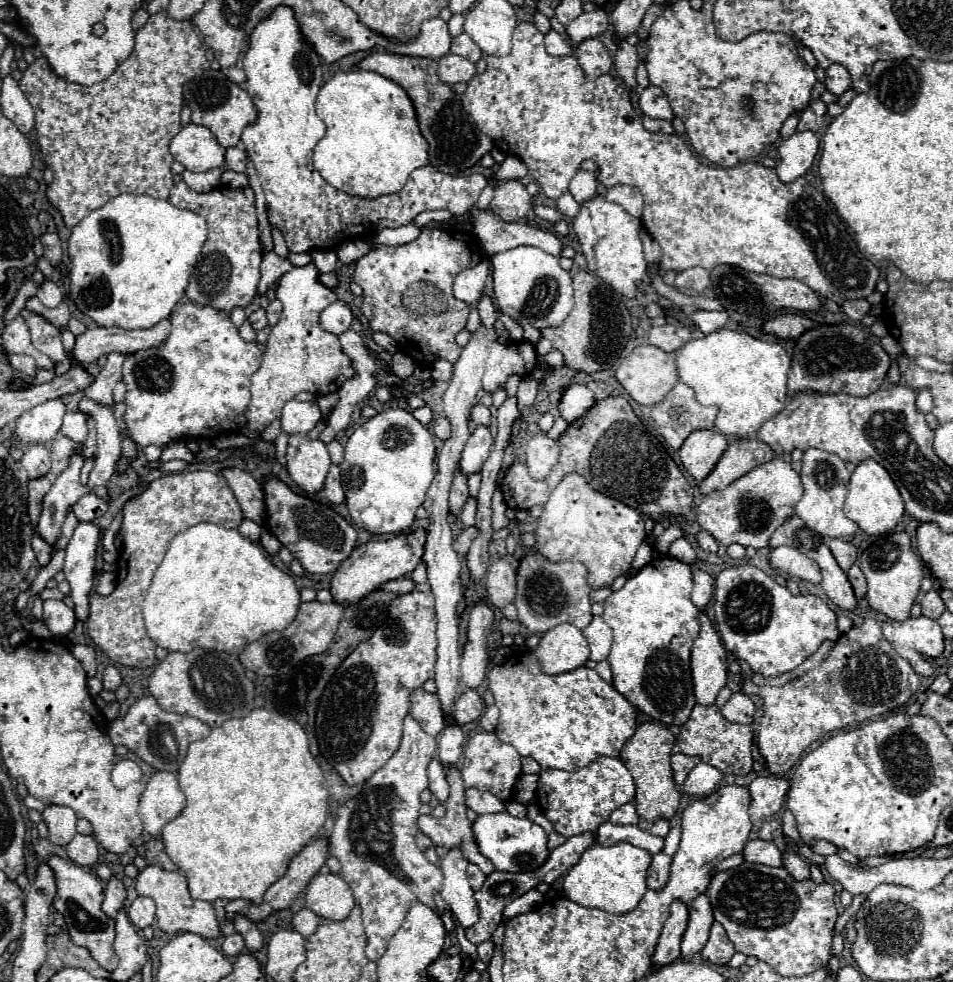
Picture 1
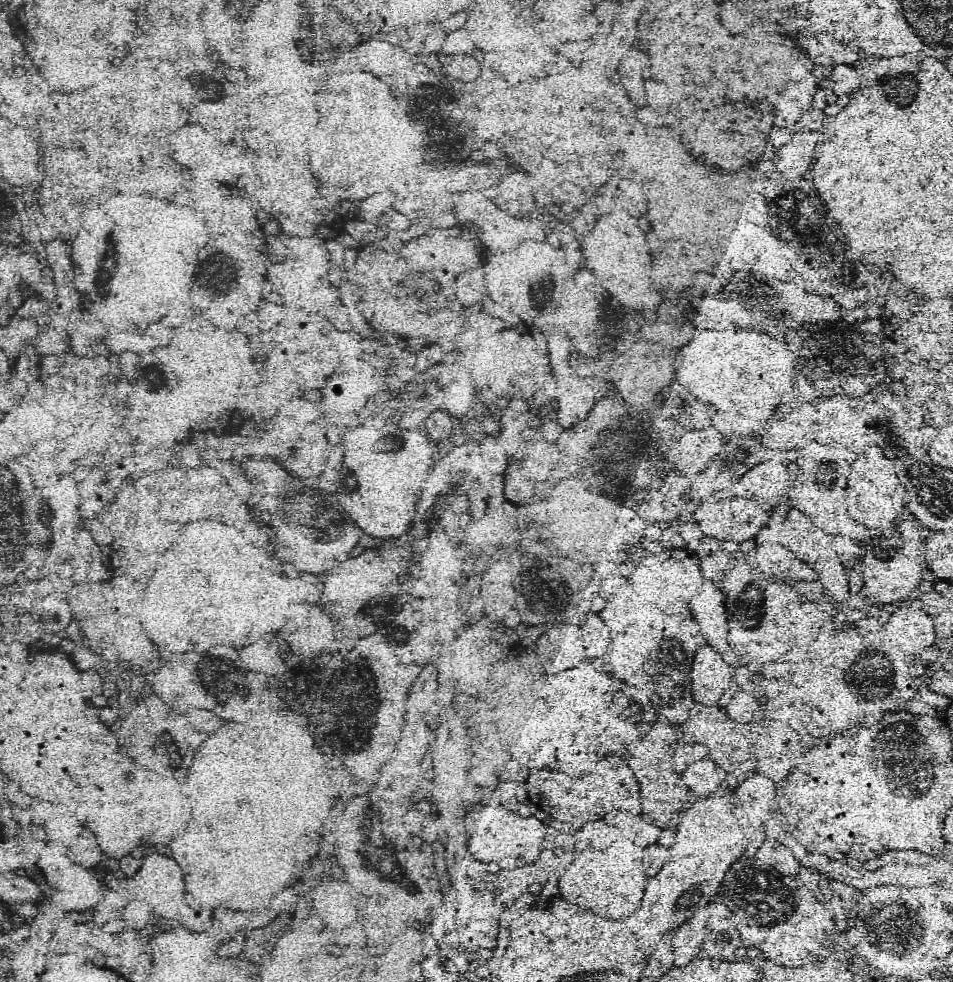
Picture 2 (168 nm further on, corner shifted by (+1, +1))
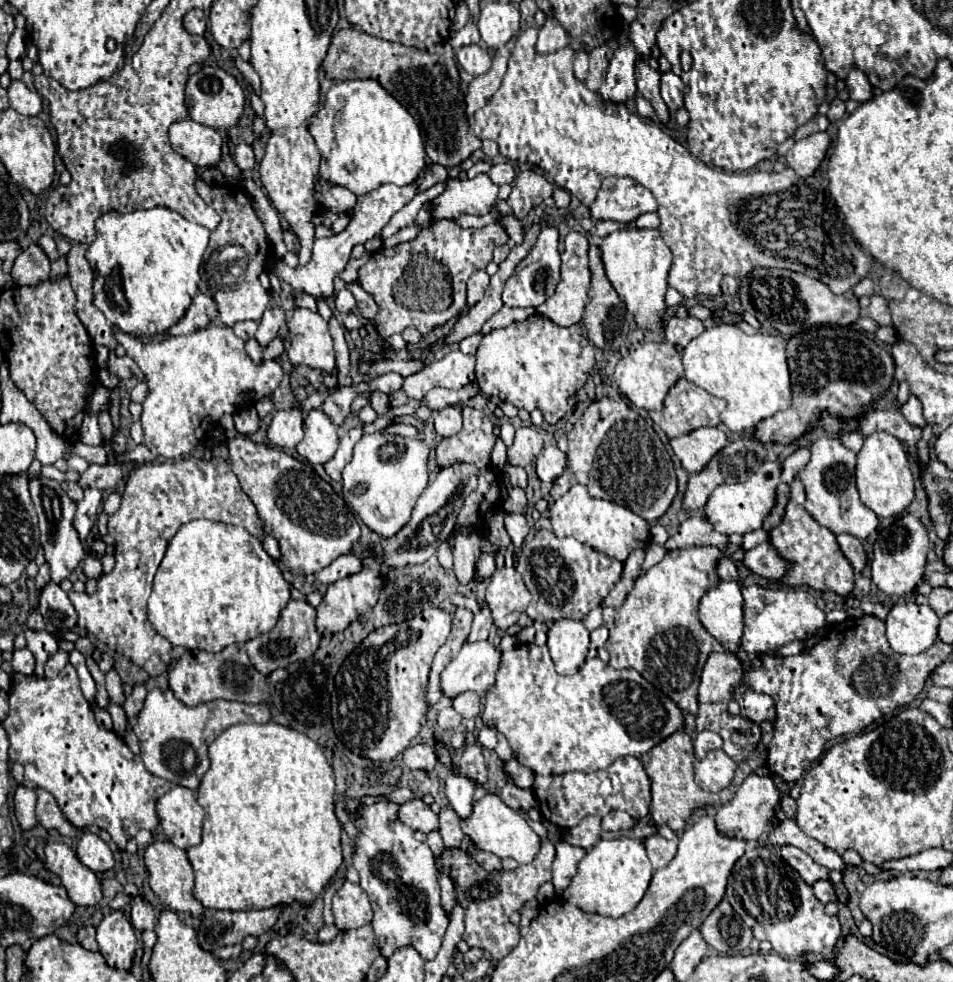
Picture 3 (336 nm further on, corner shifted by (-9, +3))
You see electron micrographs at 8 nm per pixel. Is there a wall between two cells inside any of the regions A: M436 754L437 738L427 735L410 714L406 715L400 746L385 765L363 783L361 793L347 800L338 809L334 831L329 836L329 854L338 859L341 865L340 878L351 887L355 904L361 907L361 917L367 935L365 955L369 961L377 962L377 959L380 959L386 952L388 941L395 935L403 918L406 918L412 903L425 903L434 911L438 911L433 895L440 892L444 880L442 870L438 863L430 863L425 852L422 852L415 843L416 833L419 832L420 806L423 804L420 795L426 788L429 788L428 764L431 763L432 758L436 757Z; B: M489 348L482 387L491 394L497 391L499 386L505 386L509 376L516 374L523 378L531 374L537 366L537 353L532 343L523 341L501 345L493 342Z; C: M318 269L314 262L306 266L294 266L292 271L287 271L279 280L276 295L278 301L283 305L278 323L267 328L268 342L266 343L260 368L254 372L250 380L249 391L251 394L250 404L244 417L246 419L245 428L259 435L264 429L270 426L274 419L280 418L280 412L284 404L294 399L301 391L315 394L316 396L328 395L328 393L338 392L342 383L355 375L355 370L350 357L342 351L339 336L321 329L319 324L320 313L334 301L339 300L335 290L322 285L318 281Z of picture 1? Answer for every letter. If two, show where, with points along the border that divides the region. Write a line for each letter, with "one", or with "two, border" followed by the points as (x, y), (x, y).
A: one
B: one
C: one

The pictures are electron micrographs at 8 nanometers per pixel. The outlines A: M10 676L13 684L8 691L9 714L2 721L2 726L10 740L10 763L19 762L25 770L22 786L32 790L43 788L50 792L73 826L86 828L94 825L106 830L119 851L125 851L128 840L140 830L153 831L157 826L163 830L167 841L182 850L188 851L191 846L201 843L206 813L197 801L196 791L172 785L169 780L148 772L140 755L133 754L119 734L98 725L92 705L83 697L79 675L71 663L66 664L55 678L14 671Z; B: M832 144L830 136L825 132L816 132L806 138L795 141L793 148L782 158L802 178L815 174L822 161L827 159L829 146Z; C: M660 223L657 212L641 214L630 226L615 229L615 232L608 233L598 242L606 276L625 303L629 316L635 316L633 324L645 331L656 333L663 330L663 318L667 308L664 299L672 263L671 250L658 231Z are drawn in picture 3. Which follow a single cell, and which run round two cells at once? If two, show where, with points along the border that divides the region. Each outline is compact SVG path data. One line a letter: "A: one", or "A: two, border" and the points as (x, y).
A: two, border (172, 785), (155, 801), (155, 812), (159, 825)
B: one
C: two, border (630, 226), (644, 227), (657, 229)

